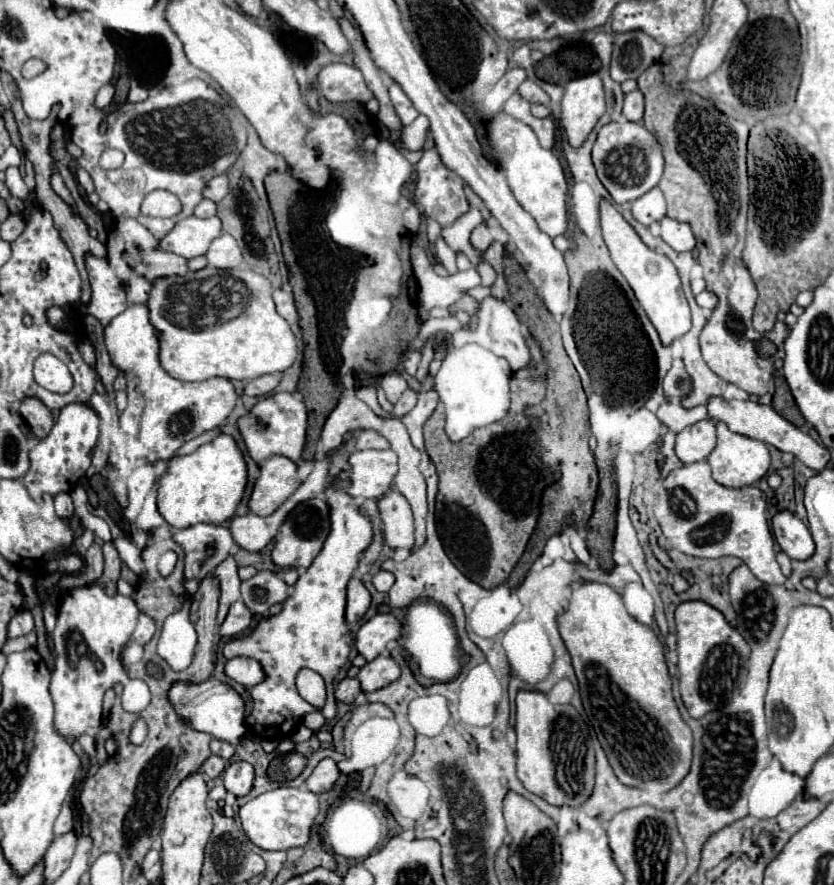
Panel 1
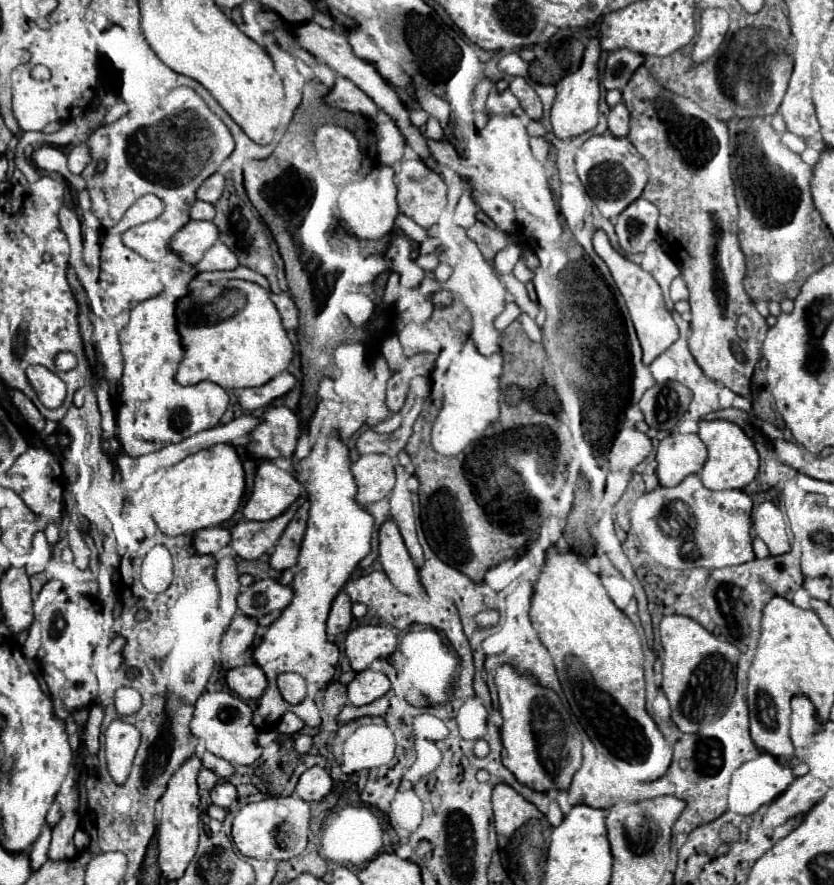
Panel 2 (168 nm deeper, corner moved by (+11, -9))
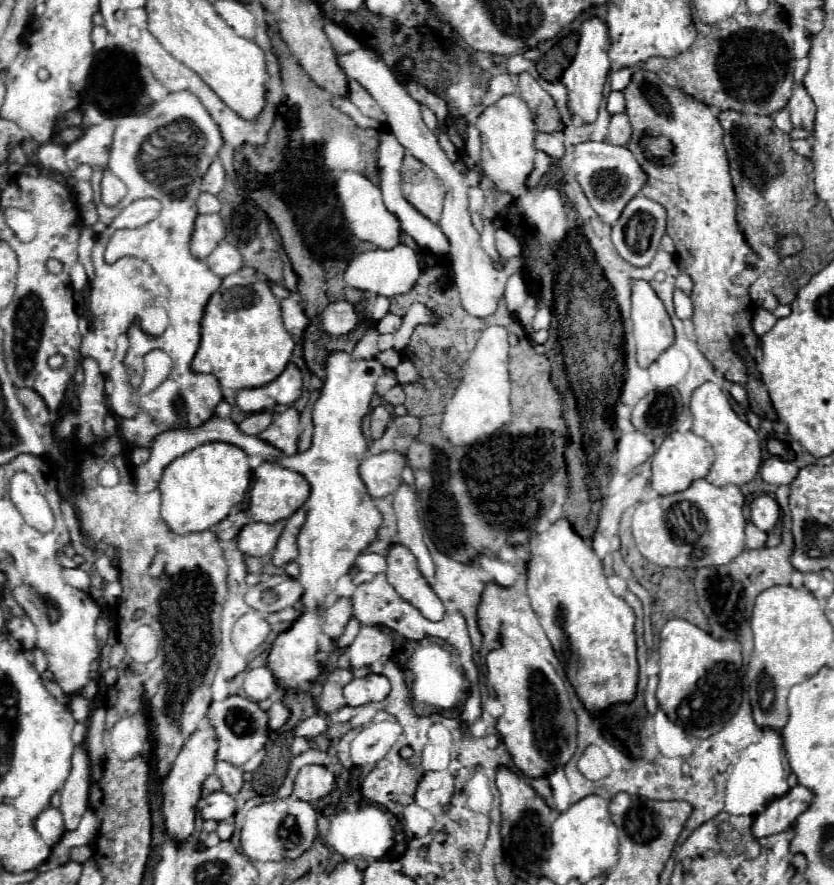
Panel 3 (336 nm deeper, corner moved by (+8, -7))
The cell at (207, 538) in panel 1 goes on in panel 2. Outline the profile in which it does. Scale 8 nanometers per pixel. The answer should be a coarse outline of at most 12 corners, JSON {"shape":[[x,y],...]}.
{"shape":[[224,527],[194,533],[192,545],[202,555],[216,555],[230,543]]}

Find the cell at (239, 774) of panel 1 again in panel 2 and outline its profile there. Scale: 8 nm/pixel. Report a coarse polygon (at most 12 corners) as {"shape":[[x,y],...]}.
{"shape":[[230,781],[212,787],[212,803],[228,809],[238,799]]}

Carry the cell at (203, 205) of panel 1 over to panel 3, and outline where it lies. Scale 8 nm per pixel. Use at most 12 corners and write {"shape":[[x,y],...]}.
{"shape":[[211,193],[197,199],[199,213],[219,213],[221,201]]}

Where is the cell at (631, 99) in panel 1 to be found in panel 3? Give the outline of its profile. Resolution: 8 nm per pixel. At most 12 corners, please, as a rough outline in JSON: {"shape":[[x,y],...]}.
{"shape":[[625,113],[613,115],[607,141],[627,145],[631,125]]}

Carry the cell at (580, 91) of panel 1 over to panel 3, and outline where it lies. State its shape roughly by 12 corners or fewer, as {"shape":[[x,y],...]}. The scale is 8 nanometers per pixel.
{"shape":[[601,19],[581,25],[561,77],[571,115],[593,123],[611,63]]}

